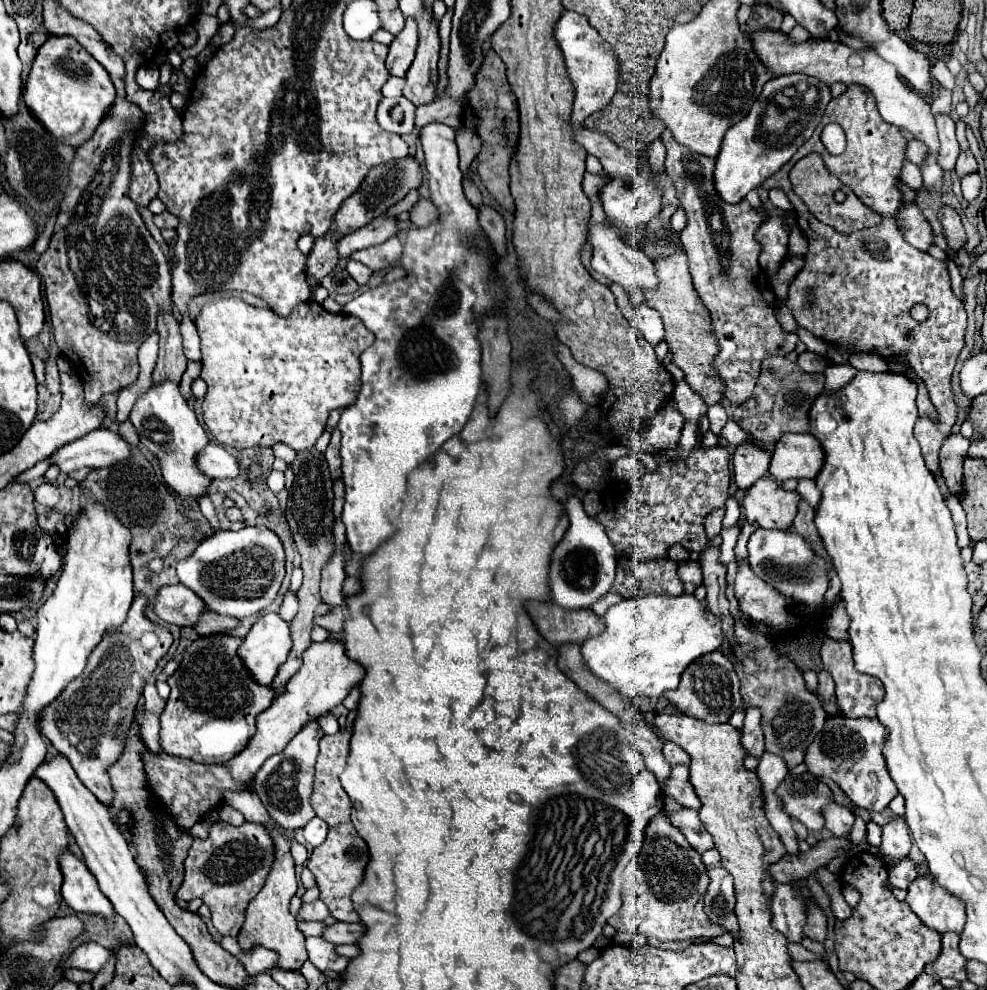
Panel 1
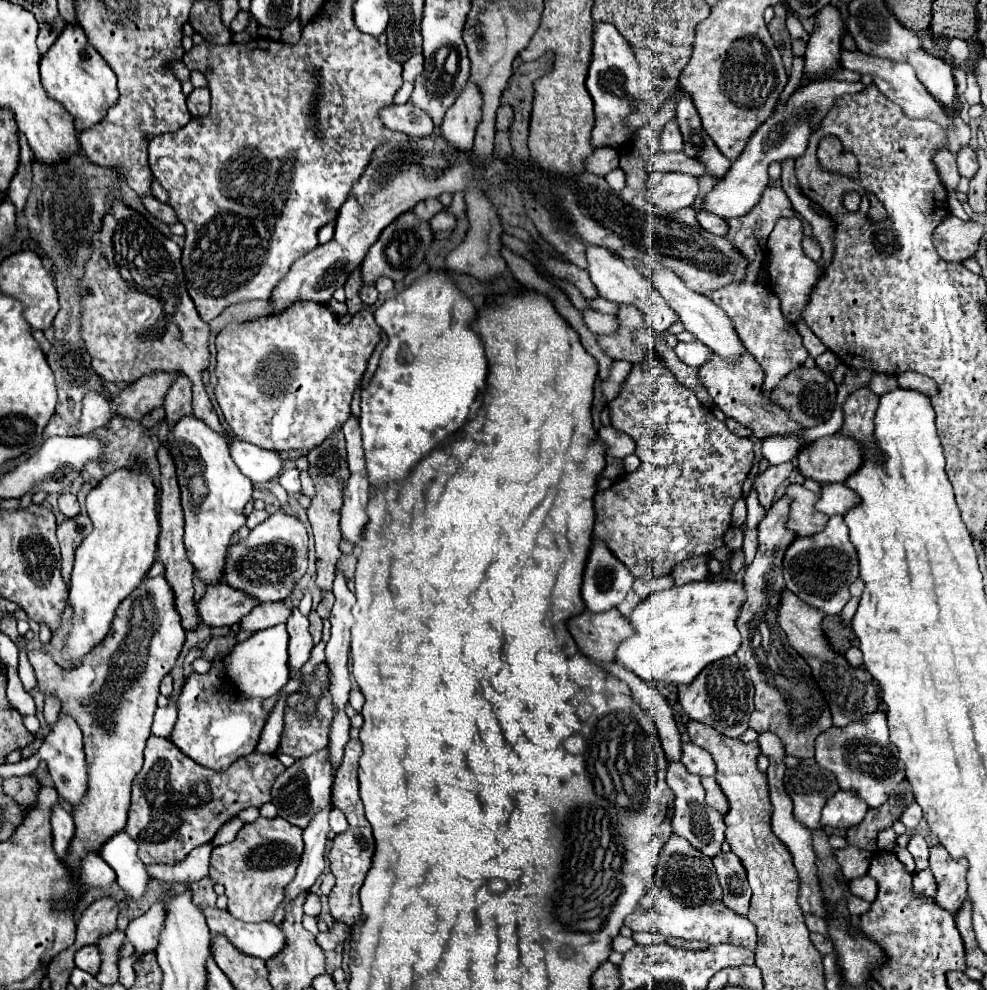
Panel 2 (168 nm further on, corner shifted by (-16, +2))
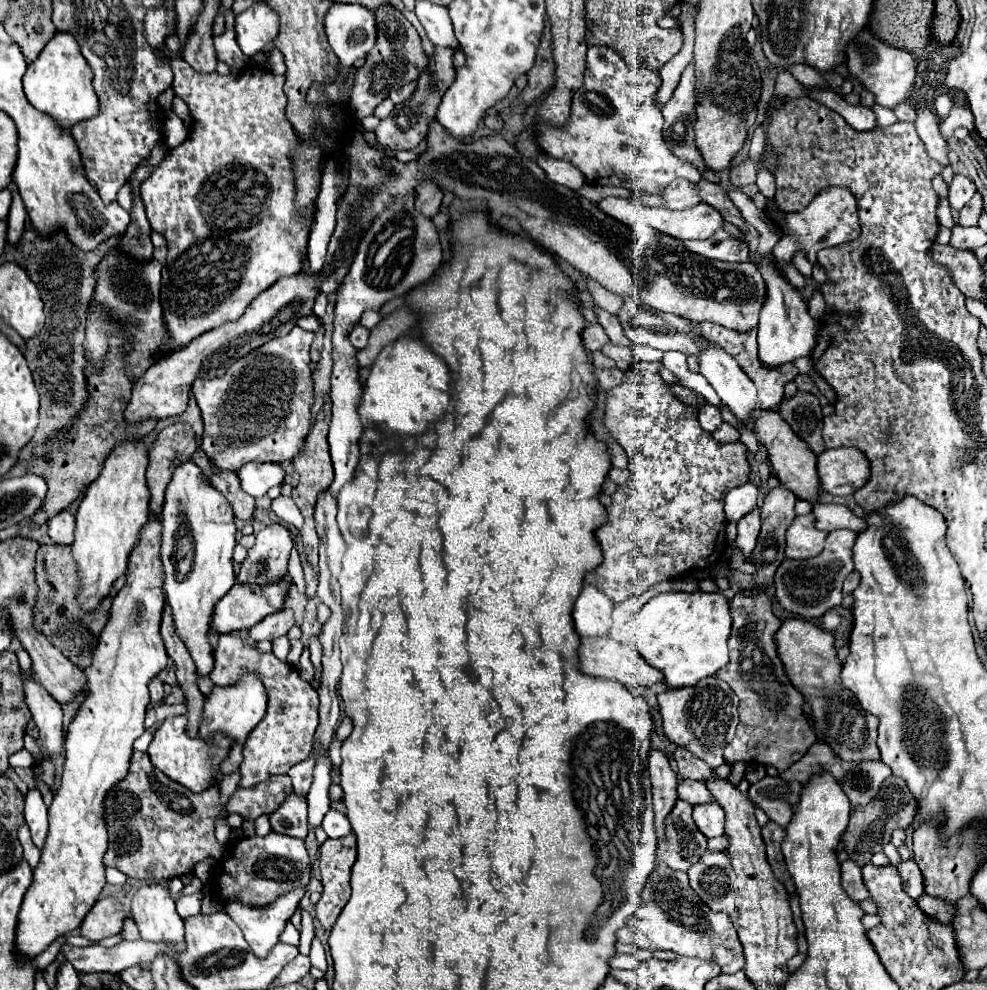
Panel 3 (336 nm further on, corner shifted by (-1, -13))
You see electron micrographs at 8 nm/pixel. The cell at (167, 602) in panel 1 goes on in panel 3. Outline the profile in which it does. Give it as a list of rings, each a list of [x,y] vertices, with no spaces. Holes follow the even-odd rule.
[[[289,575],[277,579],[271,585],[263,585],[263,587],[235,583],[229,589],[229,593],[223,599],[219,599],[219,603],[215,605],[215,613],[213,613],[211,627],[217,629],[219,633],[233,633],[233,631],[241,631],[241,629],[251,629],[255,623],[259,623],[267,615],[277,613],[277,611],[283,609],[283,603],[287,599],[287,593],[289,593],[291,583],[293,583],[293,579]]]

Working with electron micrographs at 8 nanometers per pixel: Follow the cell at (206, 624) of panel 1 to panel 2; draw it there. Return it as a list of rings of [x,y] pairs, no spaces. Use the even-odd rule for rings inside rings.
[[[258,604],[238,624],[242,630],[258,632],[264,628],[272,628],[280,622],[286,622],[288,616],[290,616],[290,608],[286,608],[284,604]]]

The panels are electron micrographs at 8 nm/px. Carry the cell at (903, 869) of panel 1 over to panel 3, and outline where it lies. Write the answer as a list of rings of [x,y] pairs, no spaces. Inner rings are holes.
[[[923,895],[921,899],[917,899],[919,907],[925,911],[925,915],[945,923],[945,921],[951,921],[953,915],[955,915],[955,905],[945,901],[945,899],[935,899],[931,895]]]

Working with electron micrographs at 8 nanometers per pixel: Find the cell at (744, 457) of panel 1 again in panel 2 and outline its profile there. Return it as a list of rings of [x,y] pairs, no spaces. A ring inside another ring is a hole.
[[[784,462],[784,464],[778,464],[778,466],[768,466],[762,474],[758,474],[758,476],[754,478],[754,490],[758,492],[760,504],[762,504],[766,510],[772,506],[776,488],[790,476],[792,468],[794,468],[792,462]]]

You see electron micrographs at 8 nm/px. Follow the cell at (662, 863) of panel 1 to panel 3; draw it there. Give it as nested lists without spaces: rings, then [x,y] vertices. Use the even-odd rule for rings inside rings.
[[[665,865],[655,867],[649,875],[641,905],[635,915],[617,931],[617,941],[631,943],[641,949],[669,949],[683,957],[711,959],[721,967],[721,973],[737,973],[745,967],[741,941],[727,913],[711,911],[689,887],[687,873],[677,873]]]

